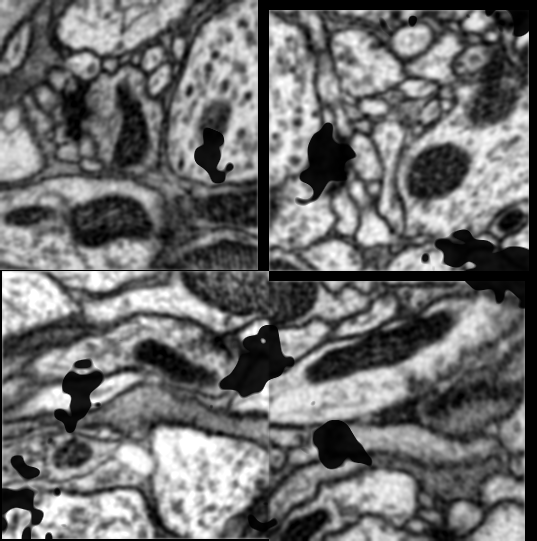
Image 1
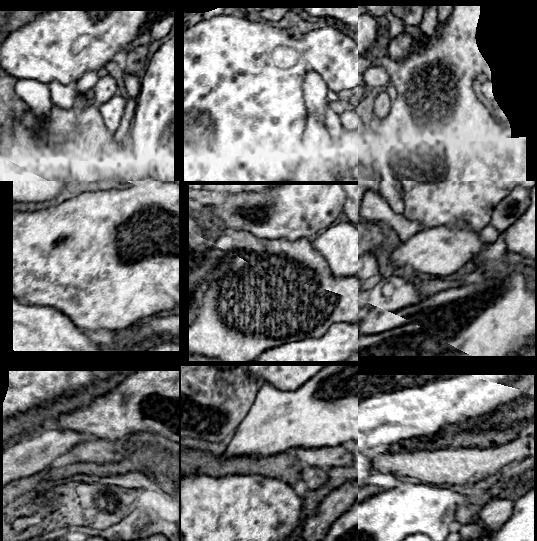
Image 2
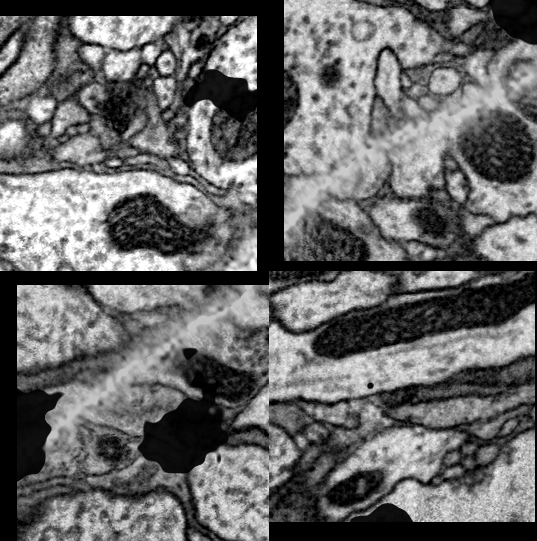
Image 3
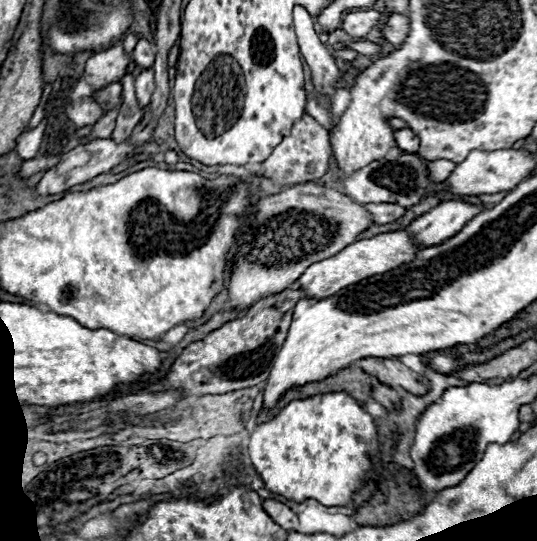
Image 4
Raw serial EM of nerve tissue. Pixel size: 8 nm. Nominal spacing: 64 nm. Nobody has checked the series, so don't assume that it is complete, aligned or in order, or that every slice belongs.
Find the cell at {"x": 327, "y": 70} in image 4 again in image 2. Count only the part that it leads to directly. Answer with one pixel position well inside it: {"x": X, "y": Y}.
{"x": 316, "y": 93}

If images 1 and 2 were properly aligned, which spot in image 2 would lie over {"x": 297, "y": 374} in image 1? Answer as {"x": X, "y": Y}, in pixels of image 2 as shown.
{"x": 314, "y": 390}

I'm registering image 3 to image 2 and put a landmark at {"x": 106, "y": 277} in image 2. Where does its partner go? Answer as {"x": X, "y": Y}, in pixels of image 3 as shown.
{"x": 93, "y": 256}

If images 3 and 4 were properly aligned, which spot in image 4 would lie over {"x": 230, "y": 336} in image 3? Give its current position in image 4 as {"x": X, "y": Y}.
{"x": 238, "y": 329}

